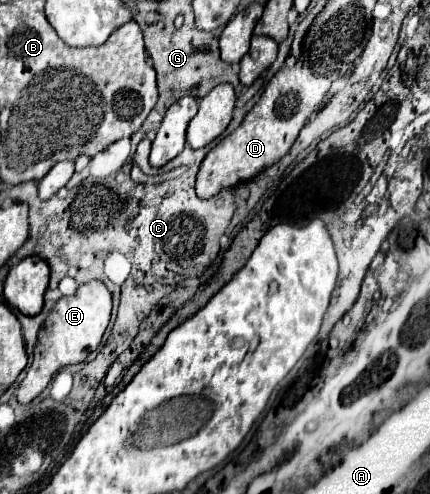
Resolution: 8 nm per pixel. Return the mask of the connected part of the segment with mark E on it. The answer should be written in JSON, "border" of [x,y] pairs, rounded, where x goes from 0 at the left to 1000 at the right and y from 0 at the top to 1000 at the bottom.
{"border":[[[214,567],[200,575],[186,575],[177,595],[144,599],[126,623],[116,628],[112,644],[102,648],[88,692],[79,704],[79,729],[74,741],[60,753],[60,765],[47,773],[37,789],[37,806],[47,818],[70,818],[126,765],[126,757],[158,741],[181,737],[205,725],[209,713],[219,713],[237,688],[237,676],[256,652],[256,628],[260,628],[260,599],[251,583],[233,567]]]}

